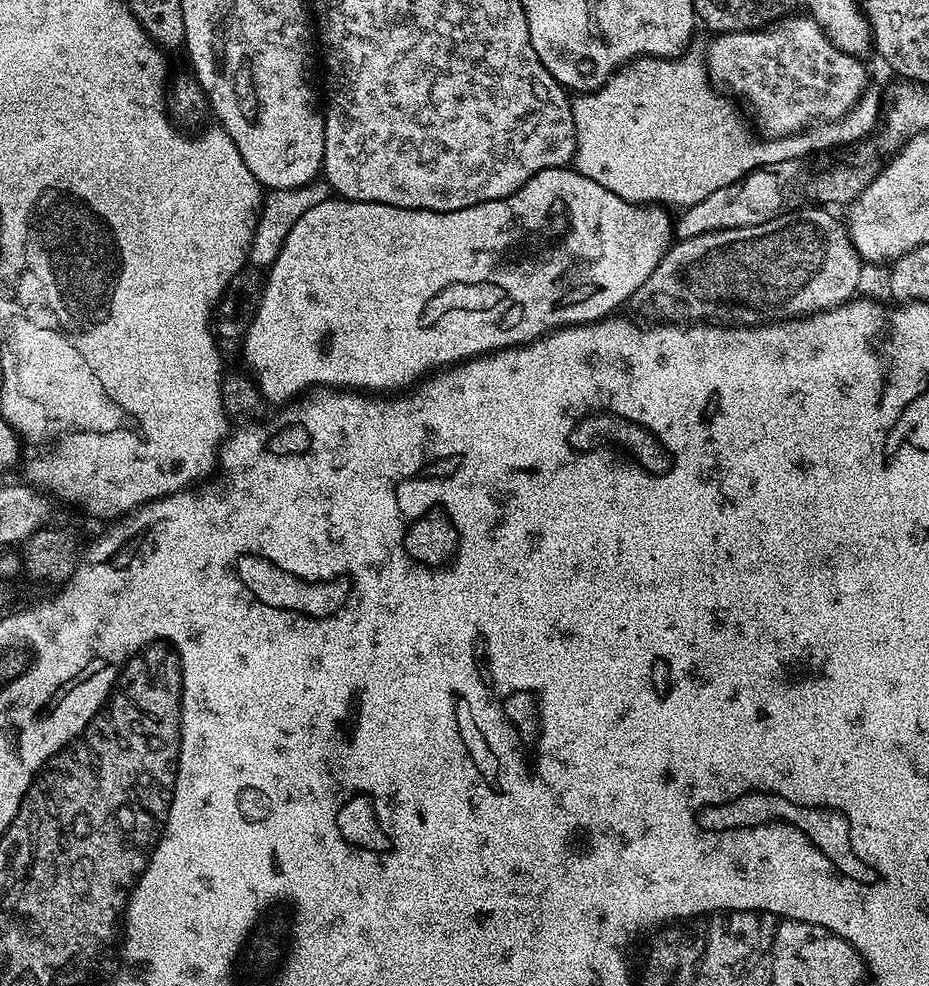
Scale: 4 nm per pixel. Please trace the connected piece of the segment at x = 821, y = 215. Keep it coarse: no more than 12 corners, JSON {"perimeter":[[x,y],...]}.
{"perimeter":[[824,206],[676,240],[636,291],[656,322],[836,308],[862,261]]}

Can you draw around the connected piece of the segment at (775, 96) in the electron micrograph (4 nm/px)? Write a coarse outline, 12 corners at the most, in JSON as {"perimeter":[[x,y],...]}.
{"perimeter":[[789,14],[706,48],[772,134],[861,103],[861,57]]}

